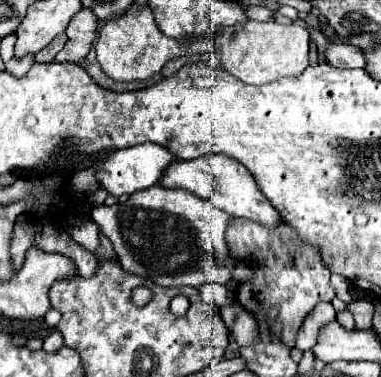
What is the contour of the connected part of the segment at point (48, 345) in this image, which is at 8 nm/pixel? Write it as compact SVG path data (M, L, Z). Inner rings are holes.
M54 331L50 337L44 339L44 347L42 347L42 349L44 349L46 353L56 353L62 345L64 345L64 341L62 341L60 331Z

